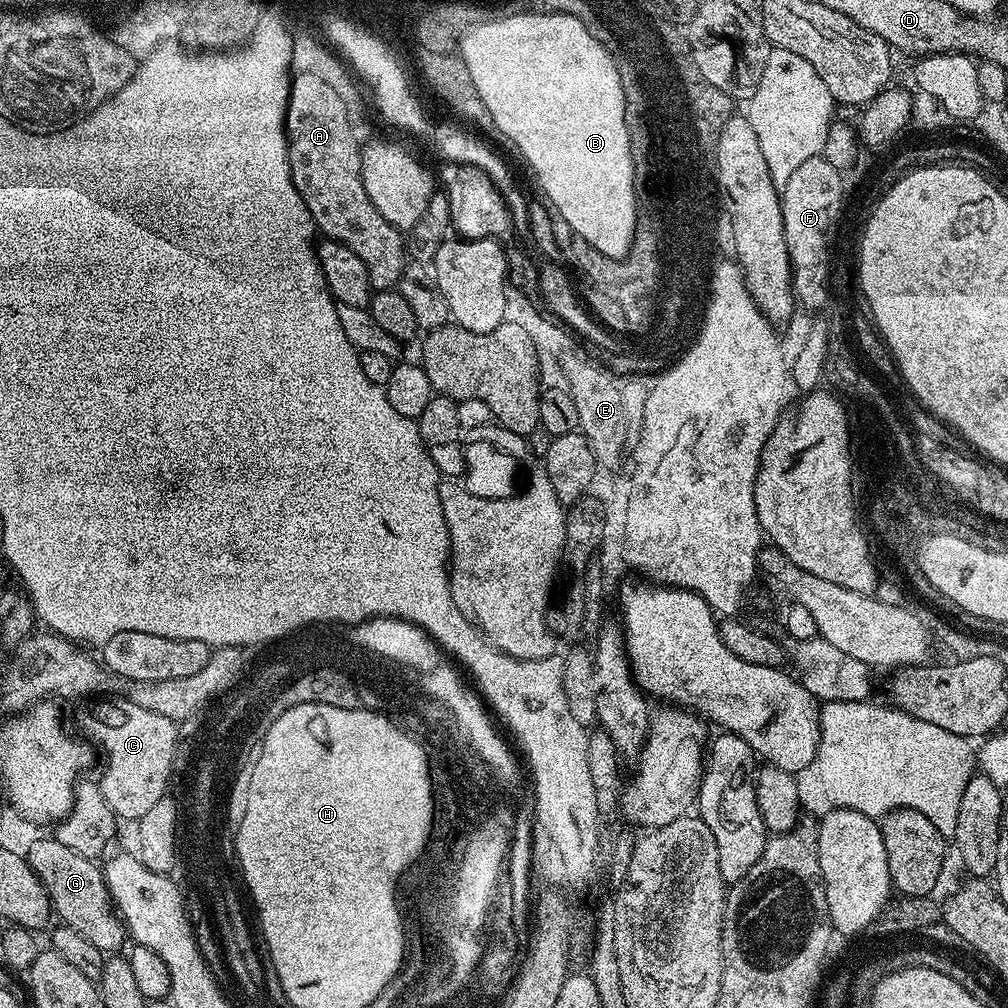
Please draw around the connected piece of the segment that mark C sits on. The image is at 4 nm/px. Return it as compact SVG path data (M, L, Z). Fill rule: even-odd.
M100 698L92 708L92 717L88 720L87 739L104 755L104 773L98 776L100 792L110 806L113 816L118 818L120 800L128 800L128 784L162 784L170 782L172 775L172 759L176 756L177 721L162 718L162 714L153 714L150 710L142 710L132 700L123 698Z

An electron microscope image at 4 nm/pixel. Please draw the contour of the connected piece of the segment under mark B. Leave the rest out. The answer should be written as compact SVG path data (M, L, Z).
M551 16L549 20L509 20L502 18L489 24L480 24L473 28L458 45L459 55L464 57L466 70L470 70L470 78L474 87L490 114L494 118L494 126L499 135L504 135L512 144L520 147L526 163L532 167L536 180L542 191L548 195L548 200L556 209L555 215L568 216L571 224L576 224L579 232L584 232L588 240L596 248L604 248L603 252L612 256L620 256L624 248L628 248L628 236L632 236L632 184L628 168L628 140L624 140L624 120L620 120L620 84L616 84L616 72L612 72L612 64L608 64L608 56L588 40L588 32L576 24L576 20L560 20L560 16Z

